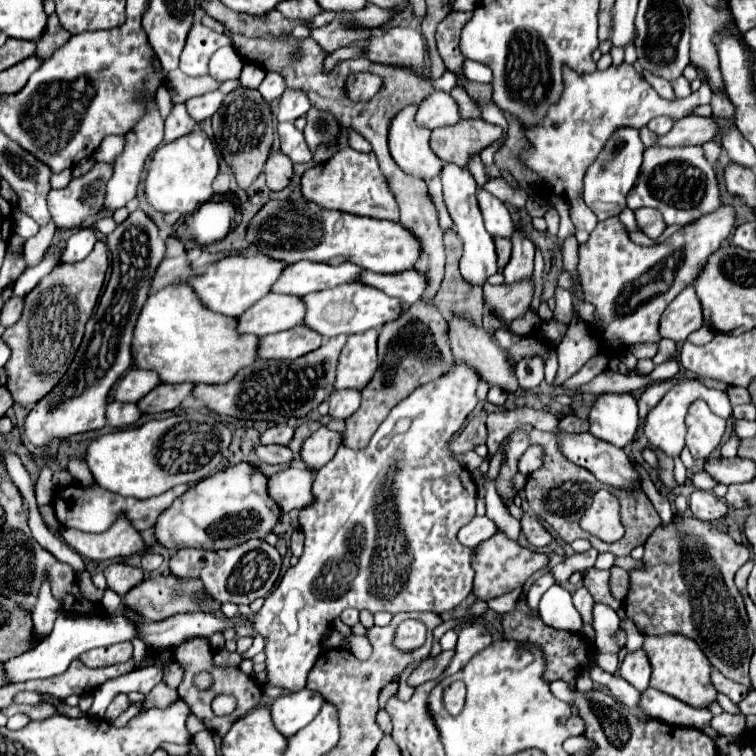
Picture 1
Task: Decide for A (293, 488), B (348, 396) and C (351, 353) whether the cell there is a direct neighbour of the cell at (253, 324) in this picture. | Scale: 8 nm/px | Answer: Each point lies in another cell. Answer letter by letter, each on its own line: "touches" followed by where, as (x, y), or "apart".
A: apart
B: apart
C: apart

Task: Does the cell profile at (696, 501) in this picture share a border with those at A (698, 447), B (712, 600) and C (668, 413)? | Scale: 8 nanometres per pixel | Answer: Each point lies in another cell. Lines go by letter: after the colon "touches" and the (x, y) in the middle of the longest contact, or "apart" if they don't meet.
A: apart
B: touches (700, 519)
C: apart

